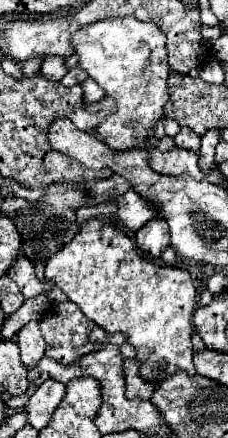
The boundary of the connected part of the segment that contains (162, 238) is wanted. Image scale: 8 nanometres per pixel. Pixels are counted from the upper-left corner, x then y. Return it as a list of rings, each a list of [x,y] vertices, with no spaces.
[[[152,219],[148,221],[142,229],[134,233],[138,249],[150,257],[158,259],[160,253],[170,245],[170,235],[168,235],[168,223],[164,219]]]

